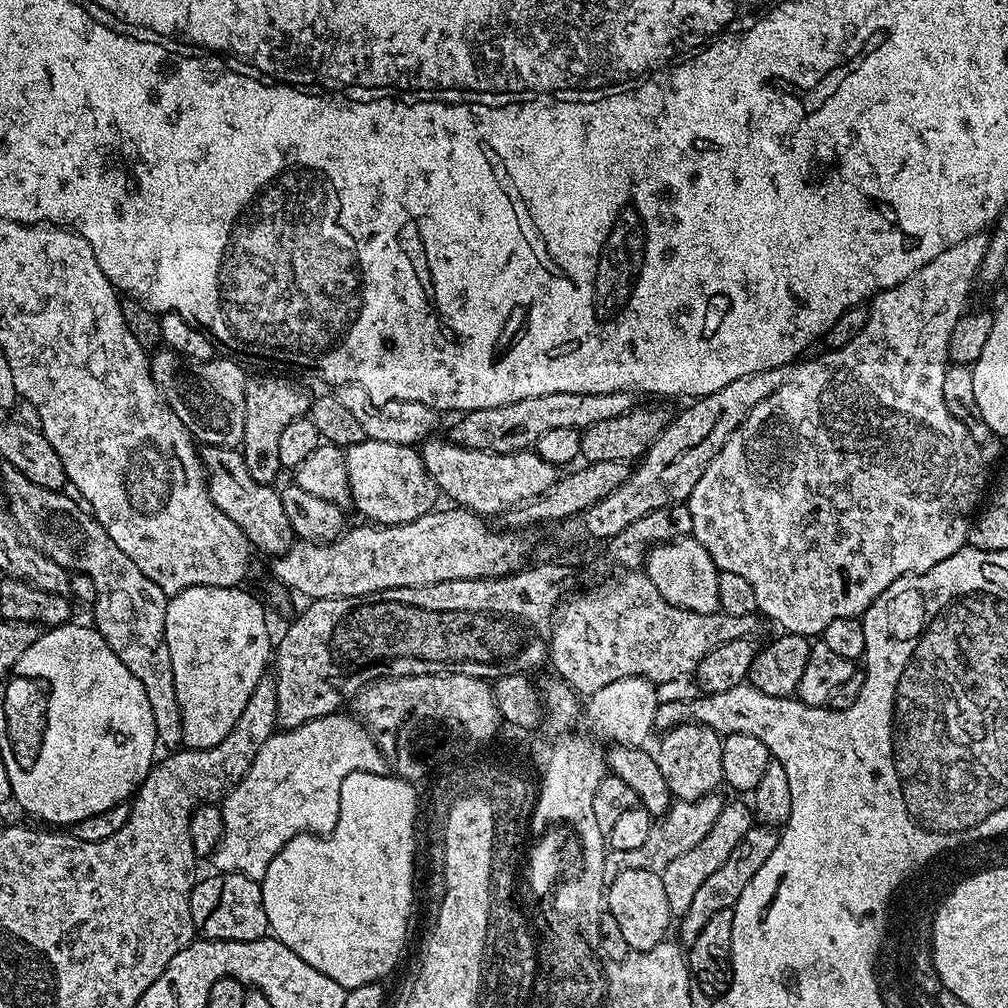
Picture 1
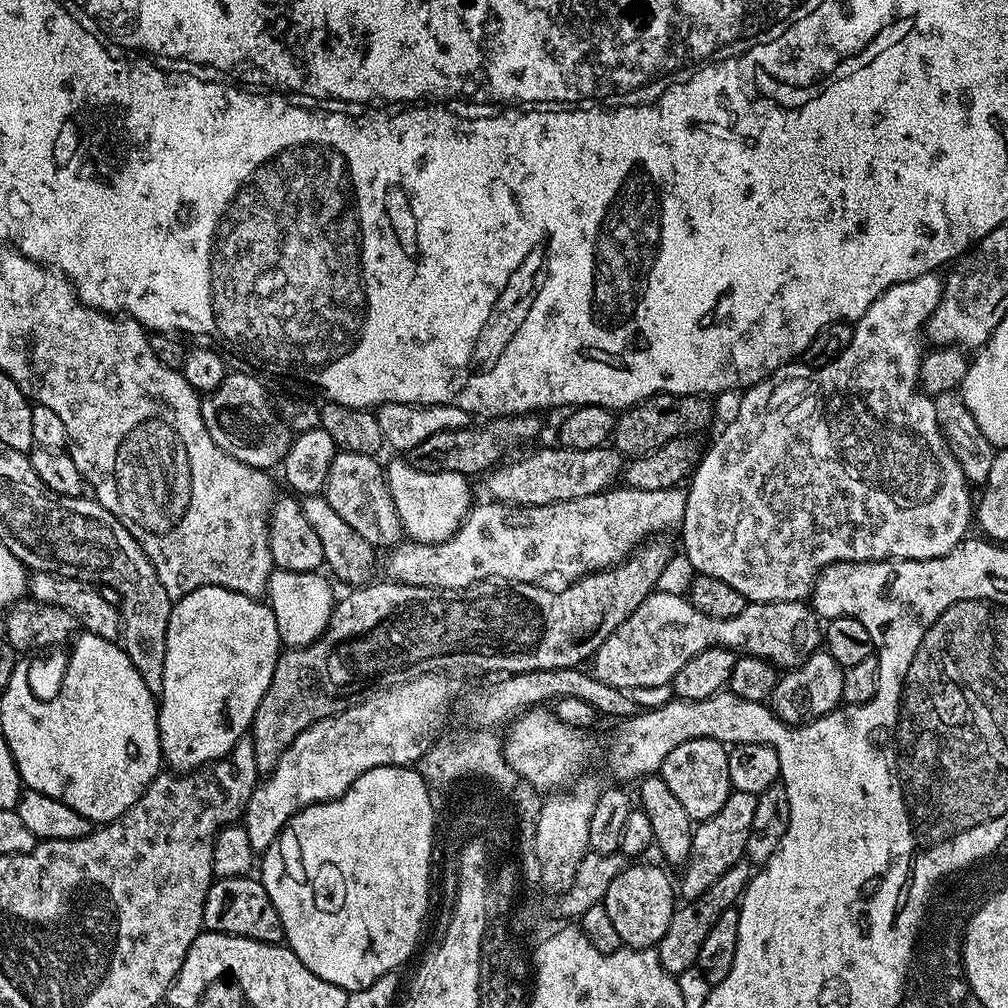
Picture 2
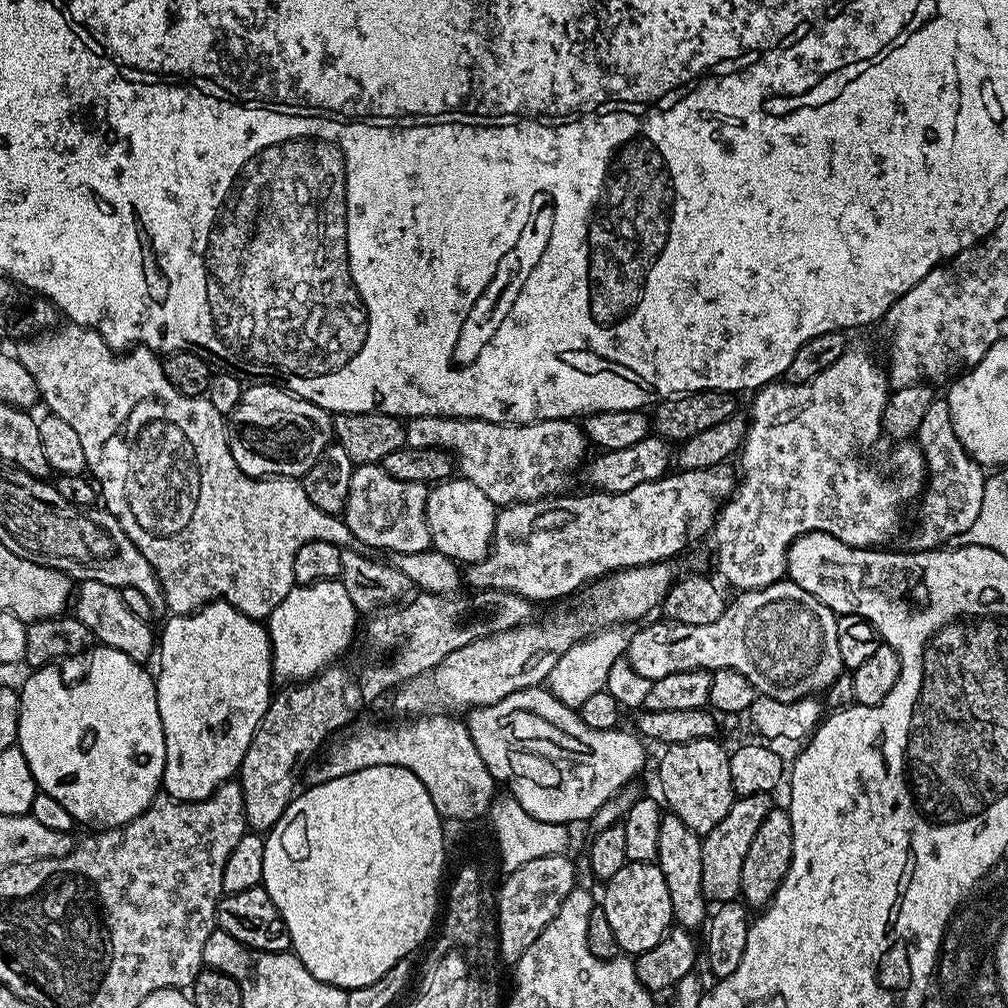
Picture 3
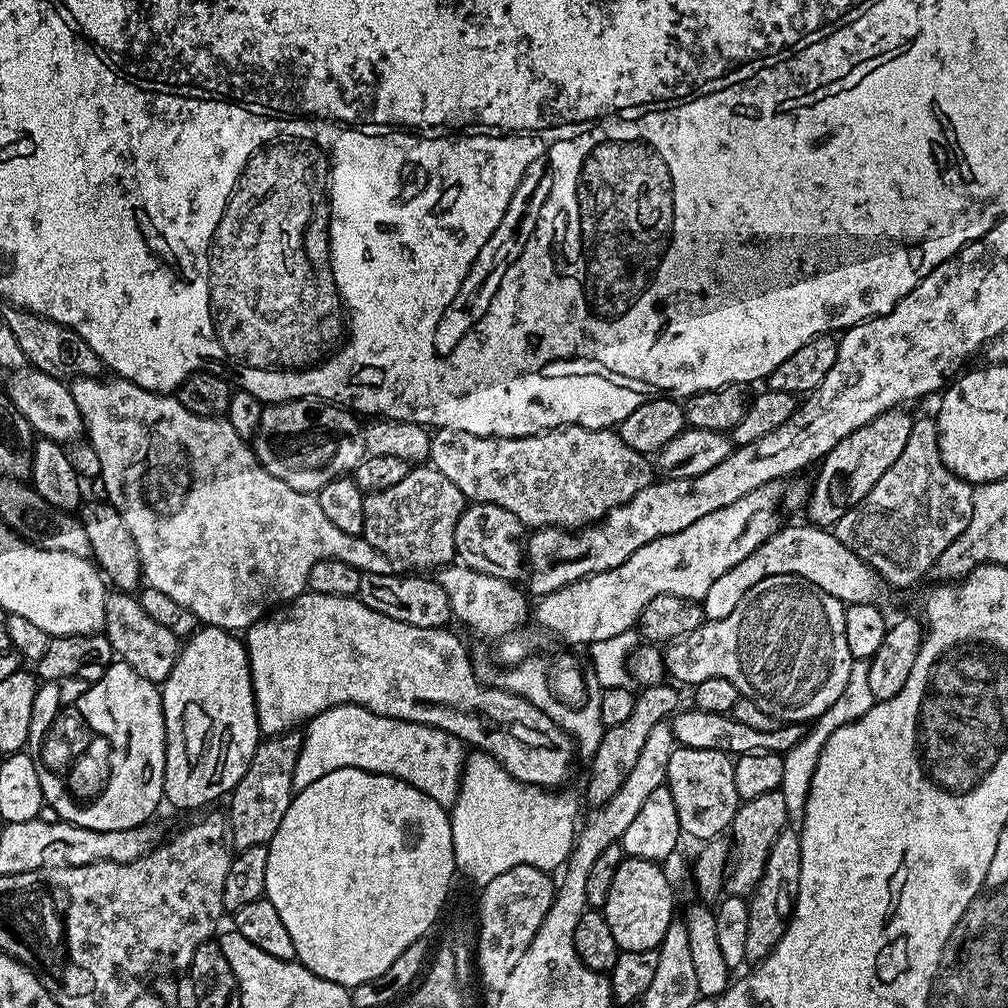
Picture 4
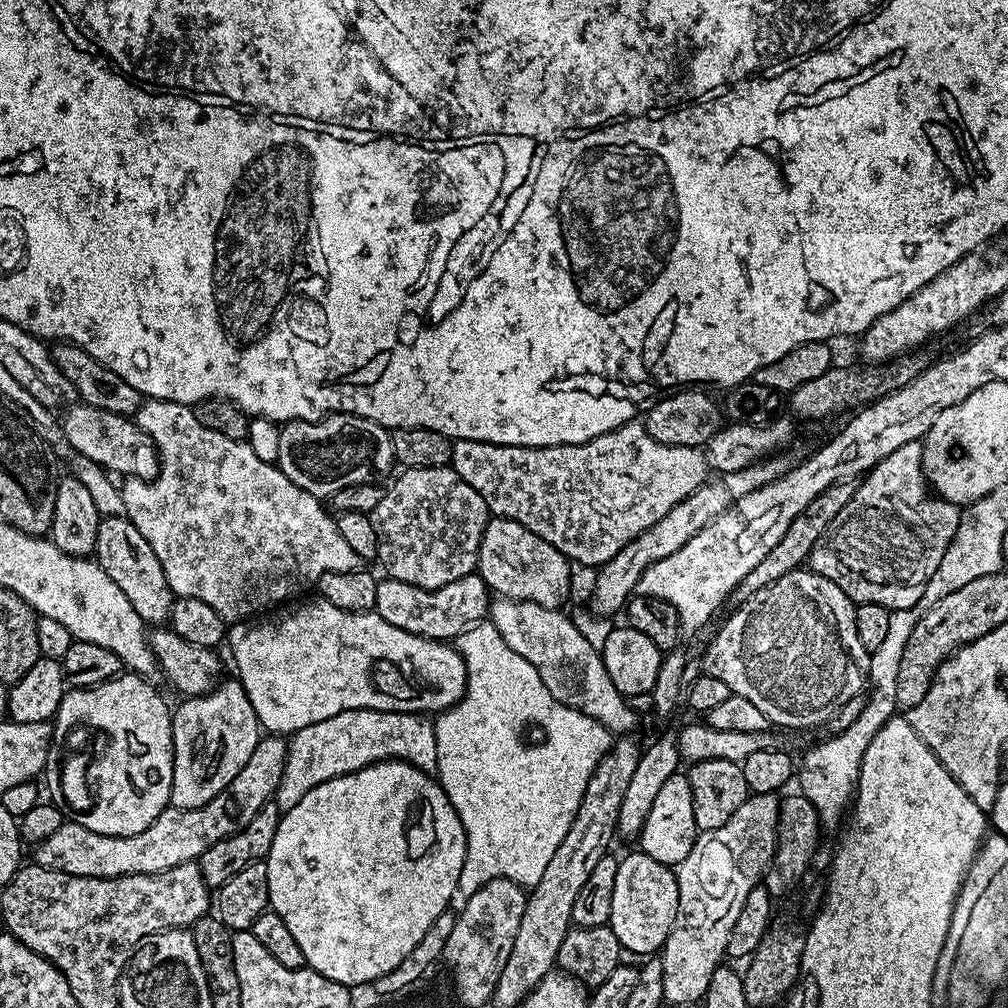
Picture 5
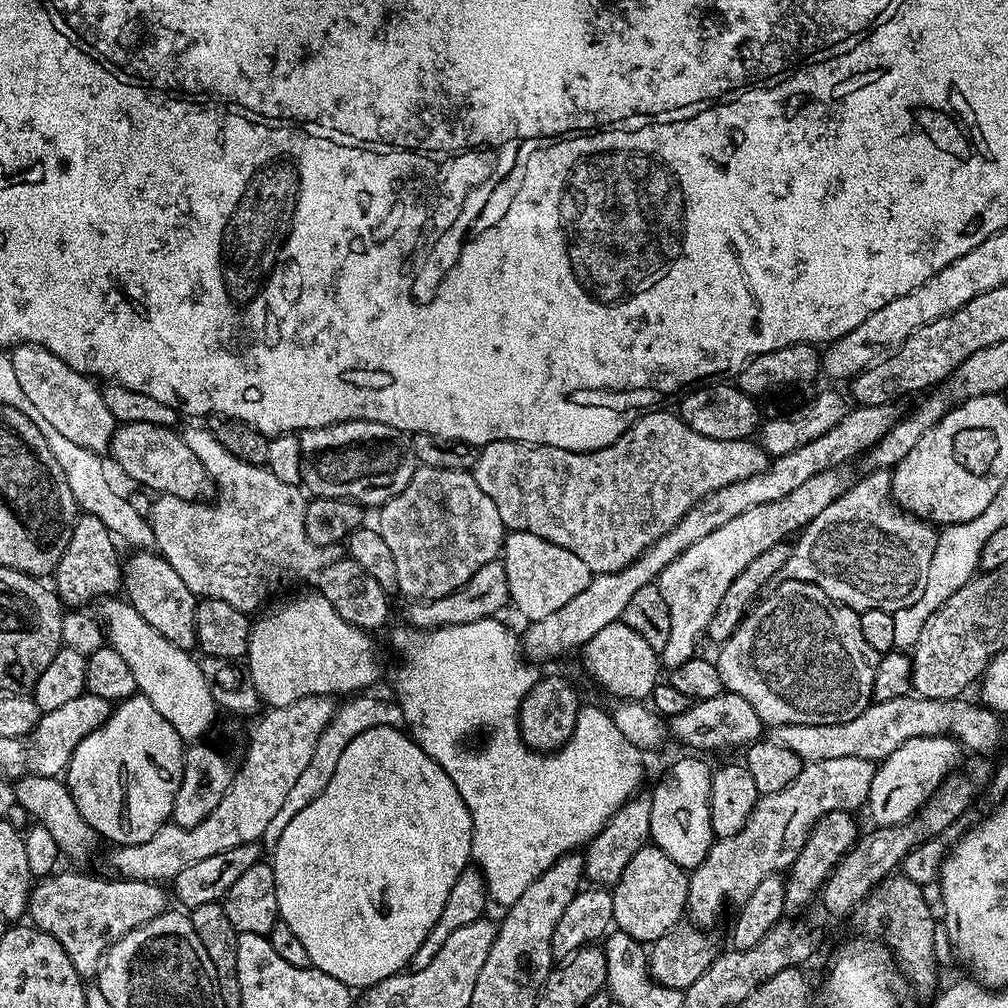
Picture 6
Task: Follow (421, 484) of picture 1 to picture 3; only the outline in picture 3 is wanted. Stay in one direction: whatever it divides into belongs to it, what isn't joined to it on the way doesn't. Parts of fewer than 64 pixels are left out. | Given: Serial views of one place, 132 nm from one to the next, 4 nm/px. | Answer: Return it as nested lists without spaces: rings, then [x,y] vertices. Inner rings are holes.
[[[449,478],[435,485],[429,491],[428,501],[426,502],[426,518],[430,526],[432,548],[437,552],[446,554],[461,565],[467,566],[469,564],[476,564],[479,560],[486,559],[489,552],[492,551],[492,535],[494,534],[498,508],[497,505],[490,502],[490,498],[486,498],[486,494],[482,494],[482,490],[478,490],[478,486],[472,484],[471,479],[456,479]]]

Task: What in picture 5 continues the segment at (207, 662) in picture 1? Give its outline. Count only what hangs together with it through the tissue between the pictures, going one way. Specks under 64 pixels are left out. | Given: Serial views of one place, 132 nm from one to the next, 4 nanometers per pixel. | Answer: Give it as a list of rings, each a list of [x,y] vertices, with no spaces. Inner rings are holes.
[[[225,679],[223,682],[217,684],[212,691],[206,692],[202,696],[190,696],[181,699],[182,702],[177,708],[175,705],[172,712],[172,761],[174,762],[174,778],[172,779],[171,807],[197,808],[203,804],[208,804],[210,798],[214,798],[223,788],[230,786],[230,782],[236,777],[238,770],[242,770],[242,766],[246,766],[246,758],[250,758],[250,754],[254,754],[254,746],[258,746],[258,742],[262,738],[260,720],[254,714],[254,706],[250,706],[250,698],[244,693],[244,688],[241,686],[239,679],[231,679]]]

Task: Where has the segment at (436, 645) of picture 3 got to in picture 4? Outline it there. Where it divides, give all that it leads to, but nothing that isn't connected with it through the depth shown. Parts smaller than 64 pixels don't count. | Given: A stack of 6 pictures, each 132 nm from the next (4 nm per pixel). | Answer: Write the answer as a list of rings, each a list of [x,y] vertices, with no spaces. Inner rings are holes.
[[[296,730],[261,739],[246,766],[246,774],[242,774],[227,801],[229,804],[228,812],[226,811],[226,831],[233,849],[268,845],[274,834],[278,834],[278,826],[282,826],[282,818],[286,818],[286,810],[294,795],[294,762],[298,762],[303,741],[303,735]]]

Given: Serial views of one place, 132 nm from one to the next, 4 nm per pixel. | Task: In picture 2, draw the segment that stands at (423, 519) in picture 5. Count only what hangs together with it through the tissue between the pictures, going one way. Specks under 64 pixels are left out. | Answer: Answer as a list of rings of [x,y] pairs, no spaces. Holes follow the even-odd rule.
[[[337,451],[334,462],[330,464],[330,474],[322,494],[328,499],[330,506],[334,506],[334,511],[349,526],[354,526],[354,530],[358,530],[362,538],[366,538],[366,542],[374,546],[395,546],[401,543],[402,527],[386,483],[385,469],[378,461],[376,456]]]

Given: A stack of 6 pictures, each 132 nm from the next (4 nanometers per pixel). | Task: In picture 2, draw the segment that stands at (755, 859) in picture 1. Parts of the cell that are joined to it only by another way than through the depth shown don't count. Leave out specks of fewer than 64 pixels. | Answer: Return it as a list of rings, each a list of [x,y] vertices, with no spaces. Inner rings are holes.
[[[741,862],[730,866],[730,870],[726,870],[726,874],[722,874],[722,878],[718,878],[718,882],[714,882],[714,886],[706,890],[706,894],[702,894],[702,898],[681,903],[679,905],[681,908],[677,912],[675,909],[669,915],[666,934],[660,936],[660,943],[656,948],[658,958],[667,972],[680,978],[683,977],[683,972],[693,971],[696,968],[698,950],[702,950],[702,942],[706,934],[710,934],[710,926],[714,926],[714,922],[718,922],[718,918],[726,914],[726,910],[739,905],[744,889],[748,887],[753,875],[754,868],[751,863]]]

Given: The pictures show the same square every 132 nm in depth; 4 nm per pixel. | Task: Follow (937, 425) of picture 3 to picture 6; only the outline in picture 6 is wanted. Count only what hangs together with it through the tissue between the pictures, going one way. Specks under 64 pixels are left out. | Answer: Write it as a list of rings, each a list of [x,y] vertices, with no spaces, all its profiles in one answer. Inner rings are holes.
[[[891,471],[868,472],[864,476],[862,480],[857,479],[844,495],[837,498],[834,502],[830,502],[830,506],[826,506],[826,510],[822,510],[822,514],[818,514],[818,518],[814,518],[809,522],[807,528],[803,529],[795,537],[792,544],[792,553],[790,558],[786,558],[786,566],[782,566],[780,576],[786,580],[801,580],[807,584],[818,586],[836,604],[845,604],[848,608],[852,608],[858,613],[865,612],[871,608],[881,608],[887,612],[894,613],[903,608],[914,606],[914,602],[918,602],[918,598],[922,598],[922,594],[926,594],[926,578],[930,574],[930,562],[934,559],[934,546],[936,545],[938,532],[927,520],[919,520],[916,516],[911,516],[903,508],[898,507],[895,500],[892,499]]]

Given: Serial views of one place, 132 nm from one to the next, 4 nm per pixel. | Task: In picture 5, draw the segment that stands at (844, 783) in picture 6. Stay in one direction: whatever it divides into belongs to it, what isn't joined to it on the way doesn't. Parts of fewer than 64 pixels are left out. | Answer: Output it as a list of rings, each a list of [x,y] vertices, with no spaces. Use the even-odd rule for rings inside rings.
[[[757,792],[749,795],[747,800],[742,802],[742,806],[738,806],[738,810],[734,810],[734,814],[730,814],[723,826],[718,826],[718,830],[706,830],[697,835],[694,846],[690,850],[690,854],[686,854],[686,858],[675,869],[676,873],[676,917],[674,918],[674,926],[668,928],[668,937],[662,945],[662,951],[659,953],[658,959],[662,962],[662,990],[664,991],[664,1004],[692,1004],[703,1001],[706,994],[706,986],[710,986],[710,974],[714,974],[714,970],[725,959],[726,942],[730,942],[730,930],[734,930],[734,922],[738,922],[738,914],[742,914],[742,905],[746,903],[746,898],[750,894],[750,890],[754,890],[763,881],[764,874],[768,870],[768,864],[772,860],[772,856],[776,853],[775,838],[780,827],[780,801],[781,797],[775,792]]]

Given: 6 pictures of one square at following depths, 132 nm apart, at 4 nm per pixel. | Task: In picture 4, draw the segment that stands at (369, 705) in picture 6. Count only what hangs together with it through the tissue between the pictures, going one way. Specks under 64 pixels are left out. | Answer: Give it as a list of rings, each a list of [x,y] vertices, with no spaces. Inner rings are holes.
[[[339,704],[328,708],[325,712],[319,712],[307,721],[302,735],[304,741],[300,747],[298,762],[294,762],[293,789],[299,790],[310,786],[313,782],[318,782],[318,778],[324,777],[325,774],[334,774],[334,770],[357,768],[404,780],[410,786],[422,790],[426,798],[434,798],[434,802],[438,802],[445,810],[451,809],[456,800],[460,789],[460,779],[464,773],[466,748],[459,736],[450,734],[446,730],[383,716],[377,712],[371,712],[368,708],[363,708],[361,704]]]

